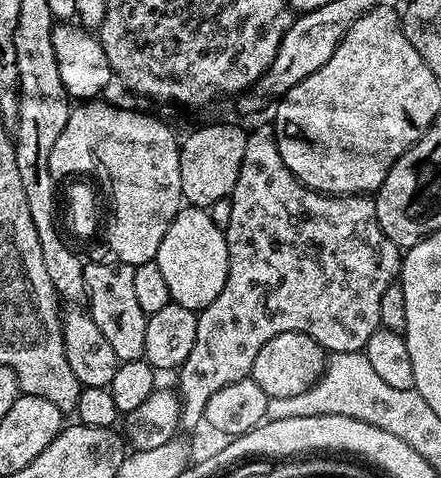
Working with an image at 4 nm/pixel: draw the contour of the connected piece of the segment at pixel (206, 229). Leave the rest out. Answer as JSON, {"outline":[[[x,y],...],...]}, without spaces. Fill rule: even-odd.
{"outline":[[[191,205],[179,210],[174,217],[174,223],[168,228],[168,232],[164,232],[164,240],[160,240],[160,252],[156,259],[160,273],[164,276],[164,281],[168,283],[170,301],[195,312],[208,308],[208,304],[212,304],[212,300],[216,300],[216,296],[220,296],[220,292],[224,288],[224,280],[228,280],[226,235],[223,227],[219,223],[217,226],[210,214],[213,213],[209,209]]]}

